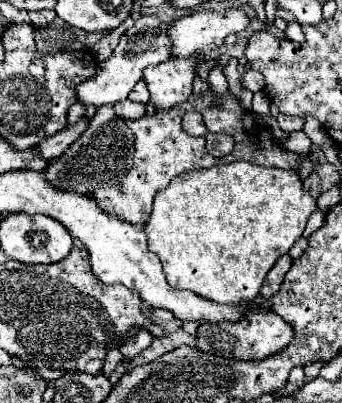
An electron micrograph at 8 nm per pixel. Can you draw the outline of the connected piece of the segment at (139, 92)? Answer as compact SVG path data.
M137 81L137 85L133 87L133 91L129 93L131 101L139 101L139 103L149 103L149 91L145 89L145 81Z

